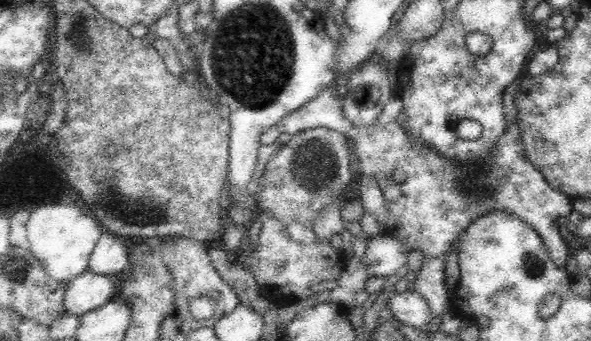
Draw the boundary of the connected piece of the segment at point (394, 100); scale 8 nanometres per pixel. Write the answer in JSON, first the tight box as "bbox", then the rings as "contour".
{"bbox":[277,88,572,314],"contour":[[[325,88],[317,97],[307,101],[303,107],[299,107],[298,110],[285,115],[277,123],[277,130],[294,136],[299,132],[310,129],[327,128],[342,133],[353,142],[354,152],[357,155],[357,159],[359,159],[359,171],[361,171],[361,174],[369,174],[371,178],[375,178],[375,182],[381,188],[383,199],[388,207],[383,233],[389,234],[389,236],[393,236],[397,240],[405,241],[405,244],[411,250],[419,249],[419,251],[423,252],[424,263],[414,280],[414,291],[425,299],[433,313],[443,314],[445,313],[445,308],[448,307],[449,297],[447,285],[445,285],[445,263],[451,243],[457,239],[460,233],[467,229],[470,223],[473,223],[481,215],[489,213],[489,211],[506,211],[529,223],[531,227],[534,227],[539,232],[555,265],[560,268],[566,267],[565,263],[567,263],[570,255],[567,245],[559,232],[557,219],[572,214],[572,201],[562,191],[551,187],[545,177],[529,161],[516,120],[513,120],[506,127],[504,134],[497,139],[495,147],[479,163],[471,165],[471,162],[455,163],[453,159],[445,159],[445,155],[439,155],[437,151],[431,151],[431,147],[427,146],[425,142],[411,137],[396,120],[396,117],[403,109],[398,92],[394,92],[389,98],[379,116],[378,122],[375,122],[375,125],[372,126],[359,127],[353,125],[344,116],[344,111],[340,104],[340,98],[335,93],[334,88]]]}

